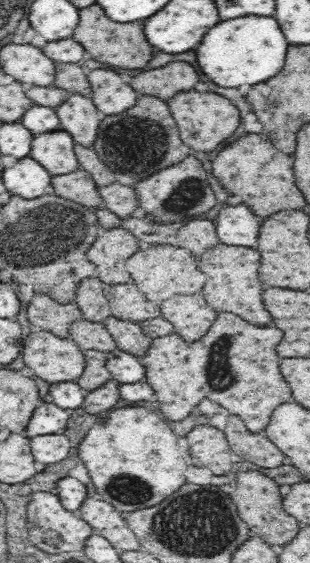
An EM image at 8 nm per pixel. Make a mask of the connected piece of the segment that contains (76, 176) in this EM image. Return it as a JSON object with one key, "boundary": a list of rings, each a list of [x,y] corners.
{"boundary":[[[81,168],[71,173],[52,176],[51,185],[55,194],[80,203],[82,206],[97,208],[104,202],[92,175]]]}

